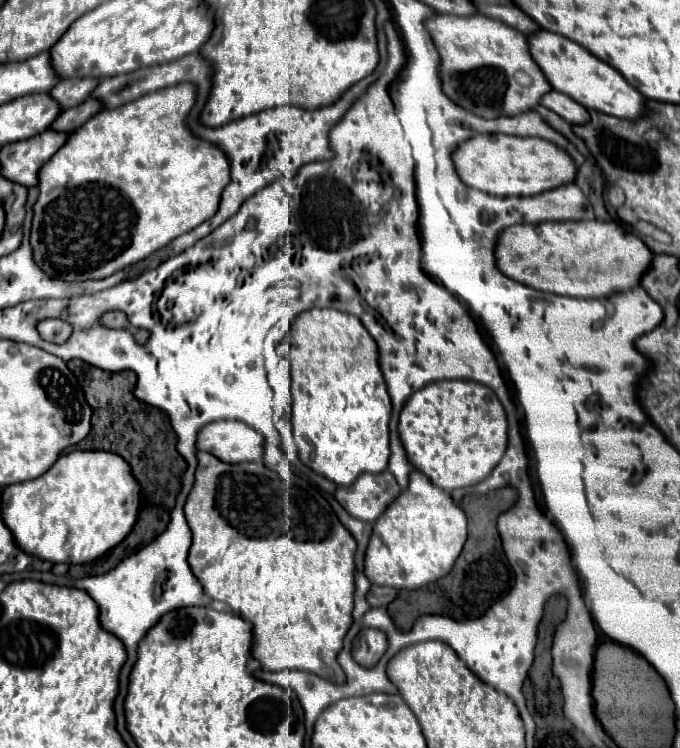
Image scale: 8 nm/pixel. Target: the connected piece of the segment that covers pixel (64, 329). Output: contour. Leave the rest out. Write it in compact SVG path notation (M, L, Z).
M44 319L40 321L38 331L50 343L66 343L72 337L74 327L62 319Z

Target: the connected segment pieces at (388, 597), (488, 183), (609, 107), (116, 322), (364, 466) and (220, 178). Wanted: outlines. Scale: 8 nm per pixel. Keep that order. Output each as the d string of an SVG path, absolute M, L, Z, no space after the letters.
M372 587L366 593L366 601L370 607L386 607L396 597L396 589L392 587Z
M478 135L460 143L452 153L452 163L458 177L478 191L490 195L536 195L554 189L564 183L572 183L576 167L568 153L550 141L538 137L514 137L514 135Z
M540 29L540 33L536 31L532 35L526 35L526 41L528 41L532 59L542 69L544 77L548 79L554 91L566 93L570 99L578 101L586 109L604 111L620 119L640 117L640 109L644 109L644 95L638 93L632 85L628 85L628 81L624 81L624 77L616 69L612 69L608 63L600 61L598 57L588 53L584 47L552 31Z
M106 311L100 319L98 319L100 325L108 327L108 329L130 329L130 323L128 323L128 317L126 313L122 311Z
M308 309L304 313L298 315L298 319L292 323L290 331L286 333L284 341L282 341L282 357L288 361L290 365L290 377L292 377L292 411L294 411L294 443L296 443L296 453L298 459L310 467L314 473L326 477L328 481L336 483L336 485L352 485L352 481L356 481L356 477L360 473L380 473L386 469L388 465L388 457L390 457L390 449L388 449L388 421L390 421L390 397L378 367L378 349L374 339L370 337L370 333L364 329L364 325L360 323L358 317L350 315L350 313L340 313L338 309Z
M180 83L174 87L166 87L154 93L148 93L132 103L126 103L116 109L104 109L90 117L80 129L68 135L68 141L42 165L38 171L38 199L34 203L34 217L32 217L32 229L30 229L30 245L32 245L32 255L36 265L50 277L50 279L62 279L62 281L98 281L114 275L116 271L122 271L130 267L132 263L138 263L152 255L154 251L166 247L172 239L178 235L184 235L186 231L192 231L206 219L210 219L220 203L220 193L230 181L230 171L228 171L228 159L220 149L214 145L196 139L184 125L184 119L194 105L194 85L192 83Z

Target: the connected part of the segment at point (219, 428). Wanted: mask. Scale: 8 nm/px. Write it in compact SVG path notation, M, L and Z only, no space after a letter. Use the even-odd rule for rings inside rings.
M240 421L208 423L200 429L196 447L226 463L262 459L262 435Z

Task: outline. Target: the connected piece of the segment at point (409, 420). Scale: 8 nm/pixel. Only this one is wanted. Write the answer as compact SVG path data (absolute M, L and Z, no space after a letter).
M436 381L424 385L406 401L398 423L400 441L406 449L410 465L424 473L436 487L444 489L446 493L476 485L484 477L488 477L488 473L496 467L506 451L506 431L506 413L496 395L488 387L480 387L472 381Z

